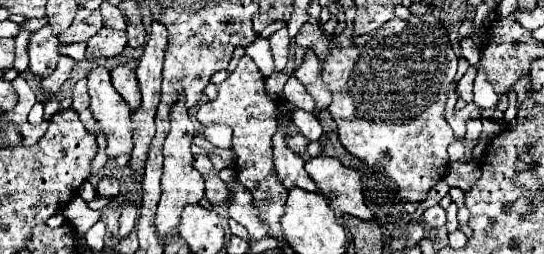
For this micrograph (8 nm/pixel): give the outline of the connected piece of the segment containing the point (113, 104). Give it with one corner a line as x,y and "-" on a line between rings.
96,66
88,74
88,90
92,98
92,114
100,122
106,136
106,154
130,154
132,152
132,130
130,130
130,108
124,98
114,90
110,72

